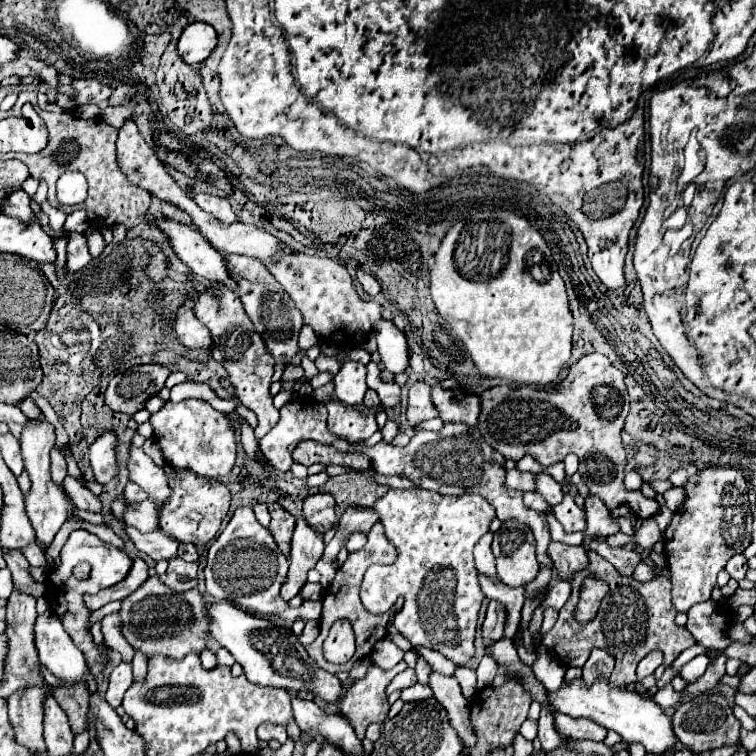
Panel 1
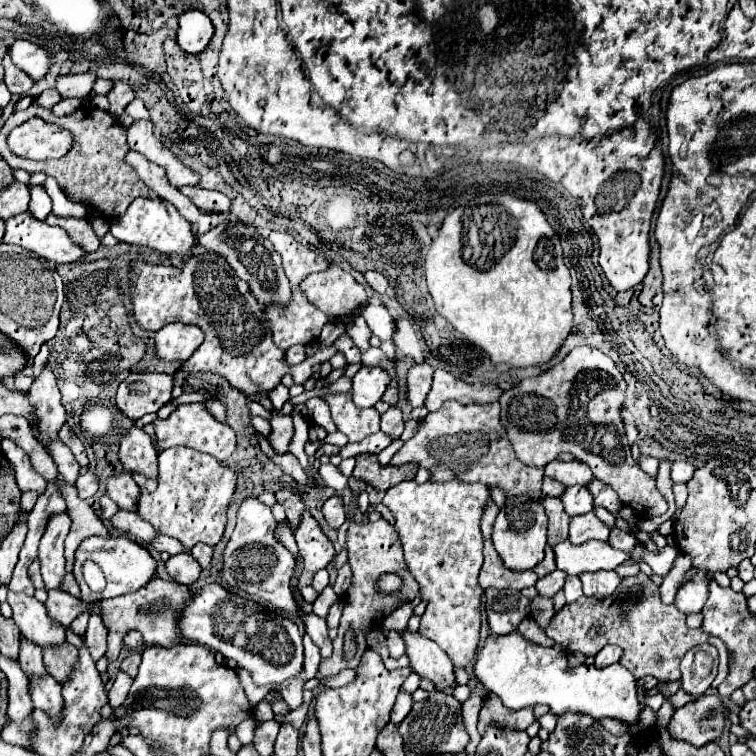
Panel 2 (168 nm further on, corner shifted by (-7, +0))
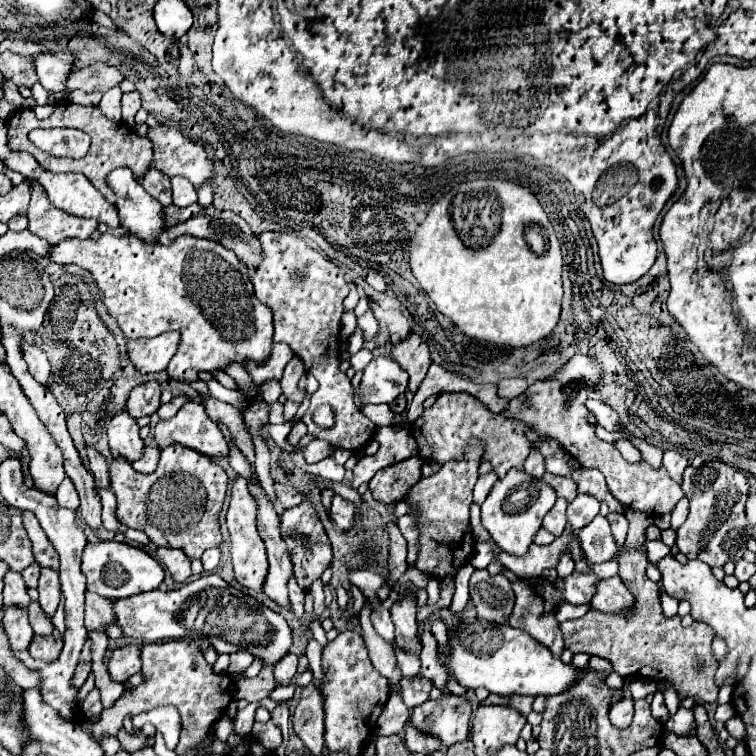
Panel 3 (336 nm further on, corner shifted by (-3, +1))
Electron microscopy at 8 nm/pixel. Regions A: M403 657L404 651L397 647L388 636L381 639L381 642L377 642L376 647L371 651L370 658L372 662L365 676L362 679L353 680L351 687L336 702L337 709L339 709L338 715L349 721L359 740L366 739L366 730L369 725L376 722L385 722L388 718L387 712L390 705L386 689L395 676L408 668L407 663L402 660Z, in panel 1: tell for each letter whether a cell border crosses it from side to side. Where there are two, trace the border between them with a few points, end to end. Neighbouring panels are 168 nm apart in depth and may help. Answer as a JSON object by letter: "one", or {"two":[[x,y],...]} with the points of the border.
{"A":{"two":[[401,659],[394,666],[386,670],[372,662]]}}

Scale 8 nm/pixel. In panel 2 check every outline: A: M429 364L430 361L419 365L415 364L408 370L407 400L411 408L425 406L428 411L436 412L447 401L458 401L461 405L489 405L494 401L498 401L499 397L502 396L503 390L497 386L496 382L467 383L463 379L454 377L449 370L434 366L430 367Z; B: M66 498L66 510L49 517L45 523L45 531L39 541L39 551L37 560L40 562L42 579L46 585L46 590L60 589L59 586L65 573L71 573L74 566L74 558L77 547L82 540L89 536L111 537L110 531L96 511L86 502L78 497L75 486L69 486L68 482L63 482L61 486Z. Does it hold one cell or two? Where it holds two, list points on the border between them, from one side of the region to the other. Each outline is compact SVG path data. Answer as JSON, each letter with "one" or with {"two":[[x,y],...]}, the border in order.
{"A":{"two":[[436,367],[432,373],[431,386],[425,399],[425,405]]},"B":{"two":[[66,509],[71,517],[71,525],[64,540],[64,570],[66,572]]}}

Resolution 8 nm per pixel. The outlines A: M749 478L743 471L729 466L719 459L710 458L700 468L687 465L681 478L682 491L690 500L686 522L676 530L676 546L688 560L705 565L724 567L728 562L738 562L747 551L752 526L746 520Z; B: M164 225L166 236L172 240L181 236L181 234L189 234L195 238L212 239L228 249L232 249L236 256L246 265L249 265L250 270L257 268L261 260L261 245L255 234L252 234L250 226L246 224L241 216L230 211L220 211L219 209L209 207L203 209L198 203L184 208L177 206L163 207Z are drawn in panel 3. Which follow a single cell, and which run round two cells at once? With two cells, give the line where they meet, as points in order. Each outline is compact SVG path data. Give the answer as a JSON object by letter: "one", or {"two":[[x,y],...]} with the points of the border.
{"A":"one","B":{"two":[[205,210],[174,225],[165,227]]}}

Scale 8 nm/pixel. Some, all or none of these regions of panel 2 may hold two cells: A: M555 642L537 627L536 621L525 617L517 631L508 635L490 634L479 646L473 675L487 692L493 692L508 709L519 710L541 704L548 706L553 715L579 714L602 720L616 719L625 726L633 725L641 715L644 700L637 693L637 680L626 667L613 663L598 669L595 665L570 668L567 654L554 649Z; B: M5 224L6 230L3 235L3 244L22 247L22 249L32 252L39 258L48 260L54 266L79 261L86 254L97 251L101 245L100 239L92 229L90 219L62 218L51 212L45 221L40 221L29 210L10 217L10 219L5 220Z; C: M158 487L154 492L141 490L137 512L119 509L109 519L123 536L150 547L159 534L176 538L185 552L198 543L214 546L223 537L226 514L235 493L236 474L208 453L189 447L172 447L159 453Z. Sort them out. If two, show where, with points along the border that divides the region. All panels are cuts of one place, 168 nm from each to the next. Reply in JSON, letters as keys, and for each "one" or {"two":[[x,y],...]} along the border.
{"A":{"two":[[516,632],[519,632],[529,641],[552,648]]},"B":{"two":[[45,222],[61,226],[69,238],[85,254]]},"C":{"two":[[137,511],[139,516],[147,520],[159,533]]}}

